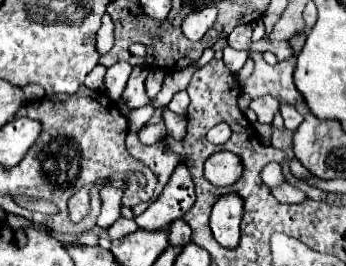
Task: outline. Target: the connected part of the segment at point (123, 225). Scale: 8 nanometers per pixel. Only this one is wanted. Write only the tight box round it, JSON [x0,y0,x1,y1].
[108,219,136,239]

